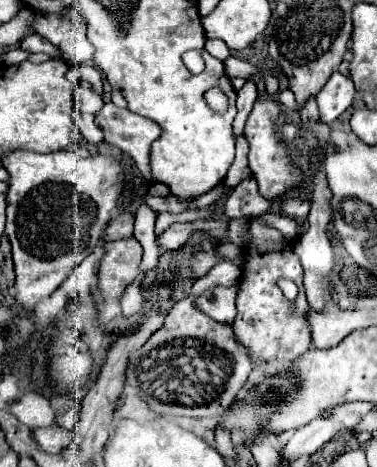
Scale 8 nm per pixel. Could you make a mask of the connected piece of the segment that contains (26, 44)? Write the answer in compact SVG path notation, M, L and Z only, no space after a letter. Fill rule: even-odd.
M27 35L27 37L23 37L21 43L19 43L19 47L23 51L29 51L29 53L47 53L47 55L51 55L55 59L63 57L63 53L55 45L51 45L45 37L39 37L39 35Z

